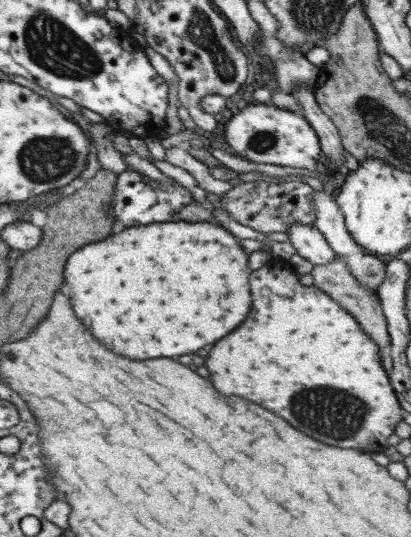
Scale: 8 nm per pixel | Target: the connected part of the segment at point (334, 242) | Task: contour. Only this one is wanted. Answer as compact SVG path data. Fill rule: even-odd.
M313 189L312 197L314 197L313 208L315 208L314 226L323 233L329 245L331 245L333 251L335 251L335 254L339 255L343 261L347 261L347 265L349 265L351 273L355 275L355 279L359 281L359 285L363 285L363 287L367 287L369 291L377 293L377 289L381 286L381 283L383 283L383 279L385 279L386 262L369 254L366 248L360 246L351 237L344 222L344 215L341 213L333 195L325 192L325 189Z

